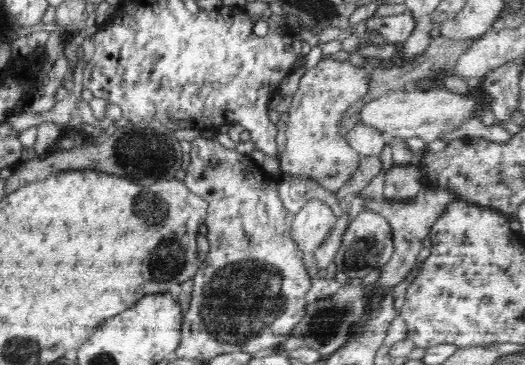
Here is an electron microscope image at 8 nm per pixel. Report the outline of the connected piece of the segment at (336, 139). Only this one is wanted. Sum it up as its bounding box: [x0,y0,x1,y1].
[280,55,369,194]

